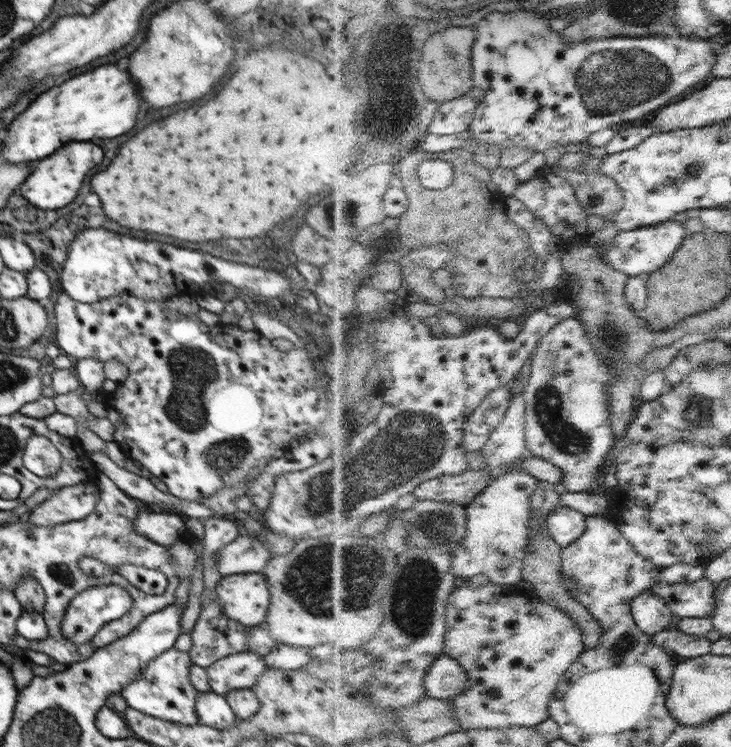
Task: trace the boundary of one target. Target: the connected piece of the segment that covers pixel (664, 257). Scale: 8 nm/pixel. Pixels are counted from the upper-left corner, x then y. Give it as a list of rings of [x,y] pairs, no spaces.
[[[670,219],[633,231],[622,231],[612,241],[607,242],[601,256],[616,270],[627,272],[631,276],[652,274],[672,261],[690,234],[684,223]]]

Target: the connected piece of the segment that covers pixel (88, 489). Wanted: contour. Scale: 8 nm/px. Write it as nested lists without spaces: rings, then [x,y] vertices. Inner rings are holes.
[[[96,482],[65,486],[29,512],[30,524],[51,527],[72,522],[75,518],[84,519],[96,507],[99,493]]]

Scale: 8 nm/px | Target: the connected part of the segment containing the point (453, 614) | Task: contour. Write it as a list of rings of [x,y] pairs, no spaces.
[[[461,580],[451,594],[447,615],[447,654],[456,658],[470,673],[468,690],[452,698],[454,711],[460,717],[461,730],[538,727],[550,719],[551,703],[559,692],[560,683],[576,660],[588,650],[582,625],[568,611],[560,609],[556,601],[544,602],[536,590],[498,585],[492,581],[486,586],[476,586],[469,580]]]

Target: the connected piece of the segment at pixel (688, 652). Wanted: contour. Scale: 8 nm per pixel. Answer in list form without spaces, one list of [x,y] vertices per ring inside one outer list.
[[[664,630],[655,634],[655,644],[666,651],[674,652],[682,659],[711,654],[714,642],[706,636],[690,634],[680,630]]]

